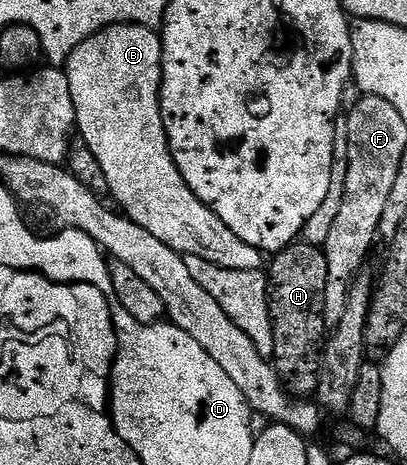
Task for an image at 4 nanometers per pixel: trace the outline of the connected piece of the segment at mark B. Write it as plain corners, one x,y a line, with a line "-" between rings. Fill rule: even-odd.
109,25
106,29
101,30
100,33
95,34
94,37
87,38
71,54
63,66
67,75
67,83
71,83
71,103
75,103
75,115
77,116
76,132
87,143
89,150
94,153
95,159
99,159
99,167
103,167
103,175
107,175
109,193
111,197
114,197
121,204
119,209
124,216
130,217
135,223
139,223
139,227
151,231
151,235
155,235
155,239
163,239
163,243
167,243
167,247
171,247
176,253
180,253
185,257
207,259
207,263
215,263
219,267
227,267
231,271
258,271
262,268
261,260
263,260
263,254
261,250
251,247
247,243
243,243
243,239
239,239
239,235
235,235
235,231
231,231
231,227
227,227
227,223
223,223
223,219
219,219
219,215
215,215
215,211
207,208
197,198
195,191
191,191
187,187
187,183
183,179
179,167
175,167
173,156
169,150
169,140
165,134
163,115
161,114
162,59
163,51
161,50
160,32
157,29
148,29
146,25

